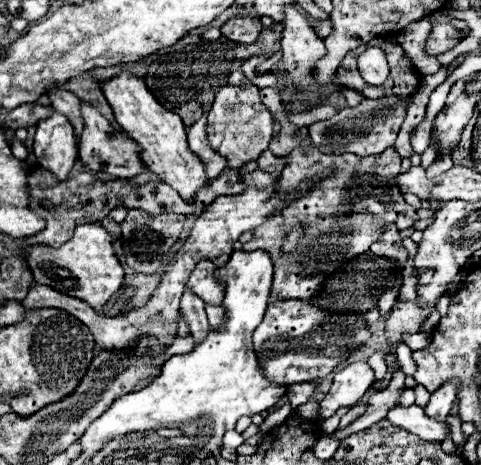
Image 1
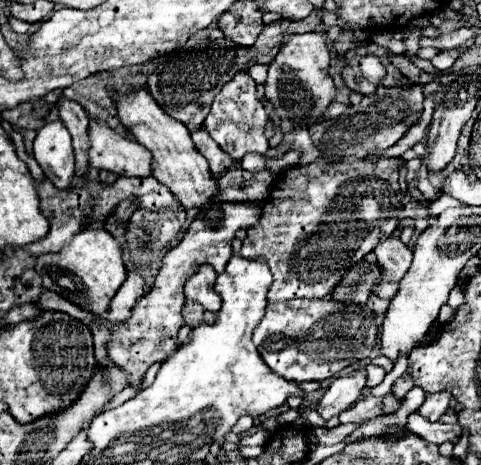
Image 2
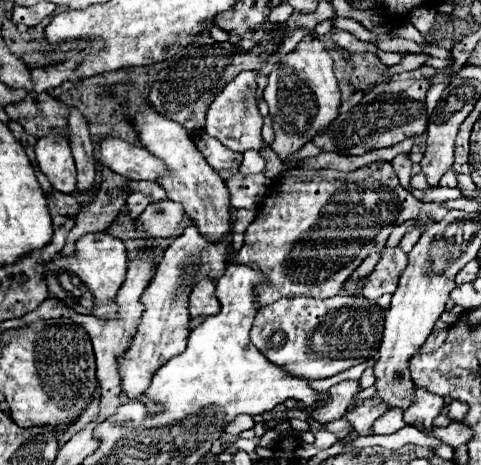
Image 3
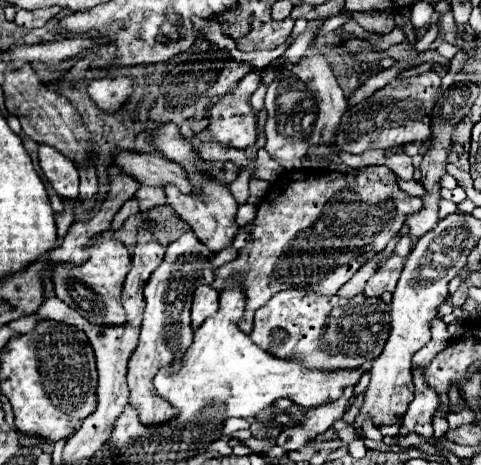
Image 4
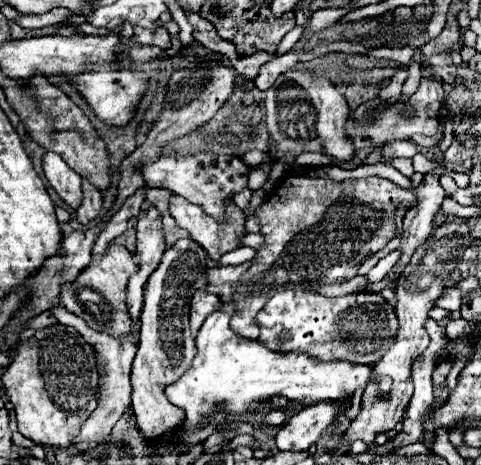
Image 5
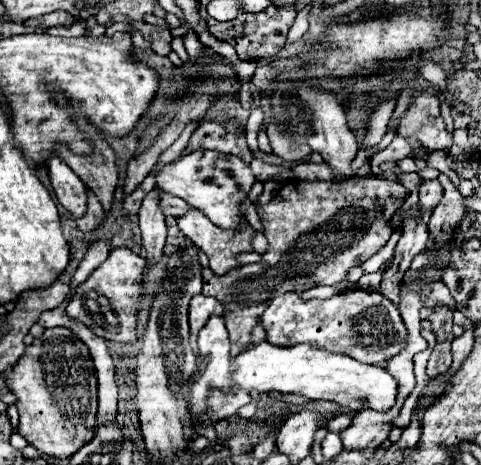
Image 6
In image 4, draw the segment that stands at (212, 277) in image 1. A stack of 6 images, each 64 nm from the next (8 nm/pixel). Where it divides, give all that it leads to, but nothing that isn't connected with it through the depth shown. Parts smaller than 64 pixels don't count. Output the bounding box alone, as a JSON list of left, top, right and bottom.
[192,286,218,330]

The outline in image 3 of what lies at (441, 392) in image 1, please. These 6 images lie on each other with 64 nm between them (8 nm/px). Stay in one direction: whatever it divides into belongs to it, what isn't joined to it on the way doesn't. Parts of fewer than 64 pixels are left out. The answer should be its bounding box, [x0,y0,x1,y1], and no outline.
[404,390,444,428]

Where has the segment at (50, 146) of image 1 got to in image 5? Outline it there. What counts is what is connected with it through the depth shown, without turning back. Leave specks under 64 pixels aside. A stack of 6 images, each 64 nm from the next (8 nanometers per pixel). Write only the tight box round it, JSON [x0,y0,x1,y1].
[42,152,82,208]

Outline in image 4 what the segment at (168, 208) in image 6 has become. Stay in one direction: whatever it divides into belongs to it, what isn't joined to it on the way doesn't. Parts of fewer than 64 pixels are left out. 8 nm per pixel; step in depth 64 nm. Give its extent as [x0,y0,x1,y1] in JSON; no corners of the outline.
[134,186,166,214]

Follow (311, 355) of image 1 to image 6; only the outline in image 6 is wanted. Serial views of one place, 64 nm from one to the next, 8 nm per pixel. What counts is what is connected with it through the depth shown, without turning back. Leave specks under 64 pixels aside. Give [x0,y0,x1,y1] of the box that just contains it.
[262,290,404,364]

